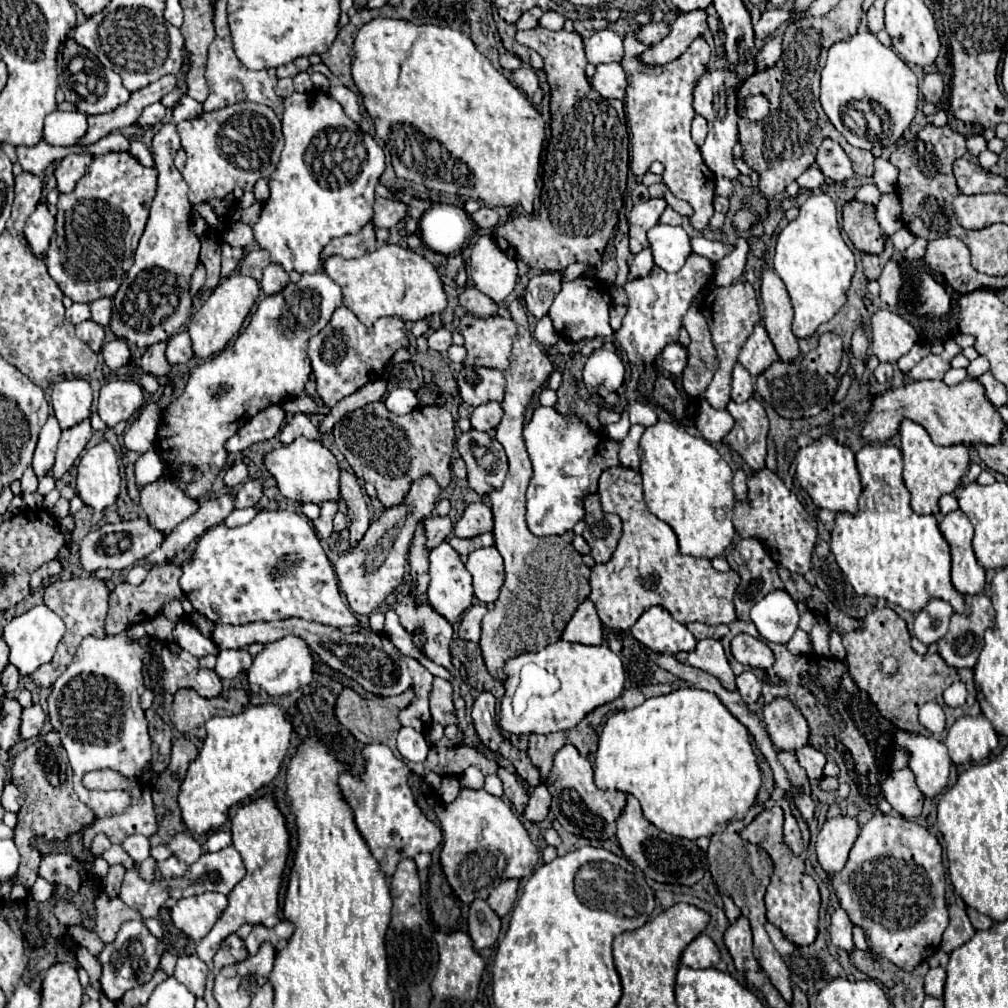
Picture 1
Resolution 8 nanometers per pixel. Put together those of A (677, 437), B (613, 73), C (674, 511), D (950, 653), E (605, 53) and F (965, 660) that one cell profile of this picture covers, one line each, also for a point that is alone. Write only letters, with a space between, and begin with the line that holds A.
A C
B
D F
E

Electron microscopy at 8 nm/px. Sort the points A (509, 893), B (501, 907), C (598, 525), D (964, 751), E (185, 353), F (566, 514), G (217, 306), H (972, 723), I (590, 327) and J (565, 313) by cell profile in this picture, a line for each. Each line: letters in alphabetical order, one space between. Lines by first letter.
A B
C
D H
E
F
G
I J

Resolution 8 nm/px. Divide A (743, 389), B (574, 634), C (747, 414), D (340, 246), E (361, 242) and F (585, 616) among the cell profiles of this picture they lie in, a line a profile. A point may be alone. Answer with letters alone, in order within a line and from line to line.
A
B F
C
D E

